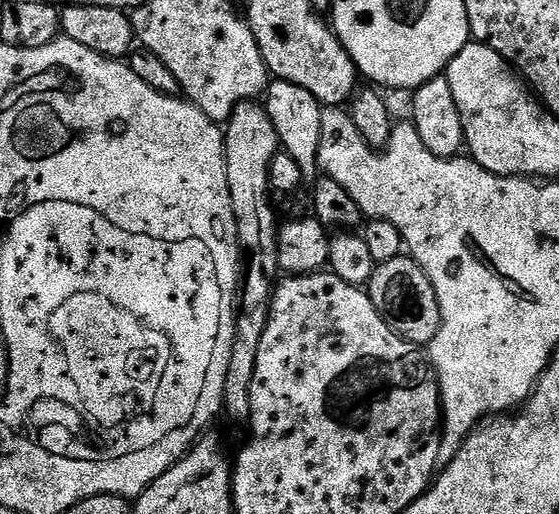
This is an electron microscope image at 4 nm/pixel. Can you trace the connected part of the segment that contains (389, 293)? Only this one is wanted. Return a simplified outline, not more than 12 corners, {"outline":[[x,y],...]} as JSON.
{"outline":[[413,257],[377,263],[376,312],[413,346],[440,332],[440,300]]}

